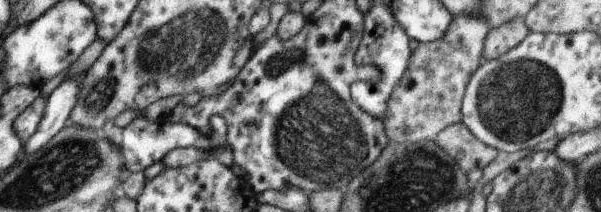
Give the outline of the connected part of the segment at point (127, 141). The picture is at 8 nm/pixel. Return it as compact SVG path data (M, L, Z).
M211 115L209 126L211 125L211 136L203 134L198 128L182 123L172 123L168 121L168 116L160 118L158 121L148 121L146 117L134 119L128 127L122 130L122 141L118 144L122 149L124 166L127 173L144 171L156 161L161 161L168 153L176 148L196 147L202 151L213 151L217 158L221 157L221 149L227 143L227 123L221 115Z

